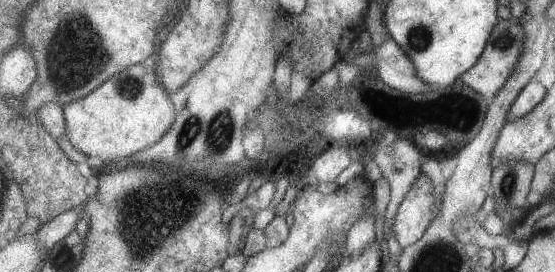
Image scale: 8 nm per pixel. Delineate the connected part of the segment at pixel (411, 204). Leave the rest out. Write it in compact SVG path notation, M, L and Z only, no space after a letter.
M421 173L400 204L394 232L402 249L420 241L433 222L437 202L434 188L432 179Z

